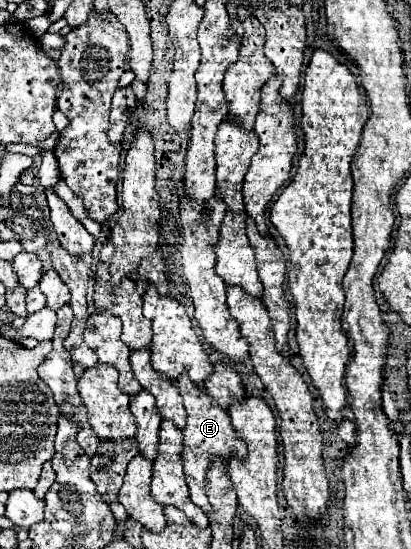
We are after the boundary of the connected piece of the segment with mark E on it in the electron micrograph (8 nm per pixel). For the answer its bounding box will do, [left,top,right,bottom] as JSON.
[178,373,248,513]

